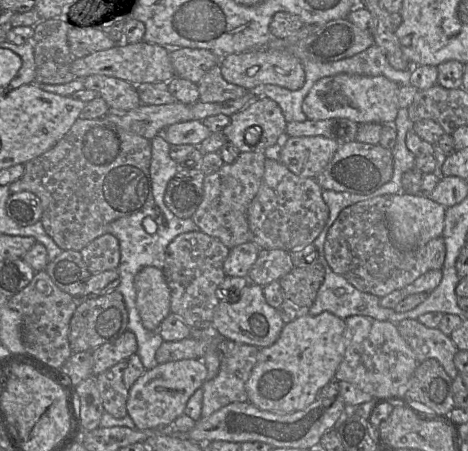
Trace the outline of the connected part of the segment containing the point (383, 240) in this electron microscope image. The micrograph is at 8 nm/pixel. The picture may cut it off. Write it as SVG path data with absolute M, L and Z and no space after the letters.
M378 195L342 209L324 243L325 259L331 269L356 289L379 298L406 287L422 274L443 267L446 248L443 237L416 249L401 249L391 239L386 210L392 195Z

